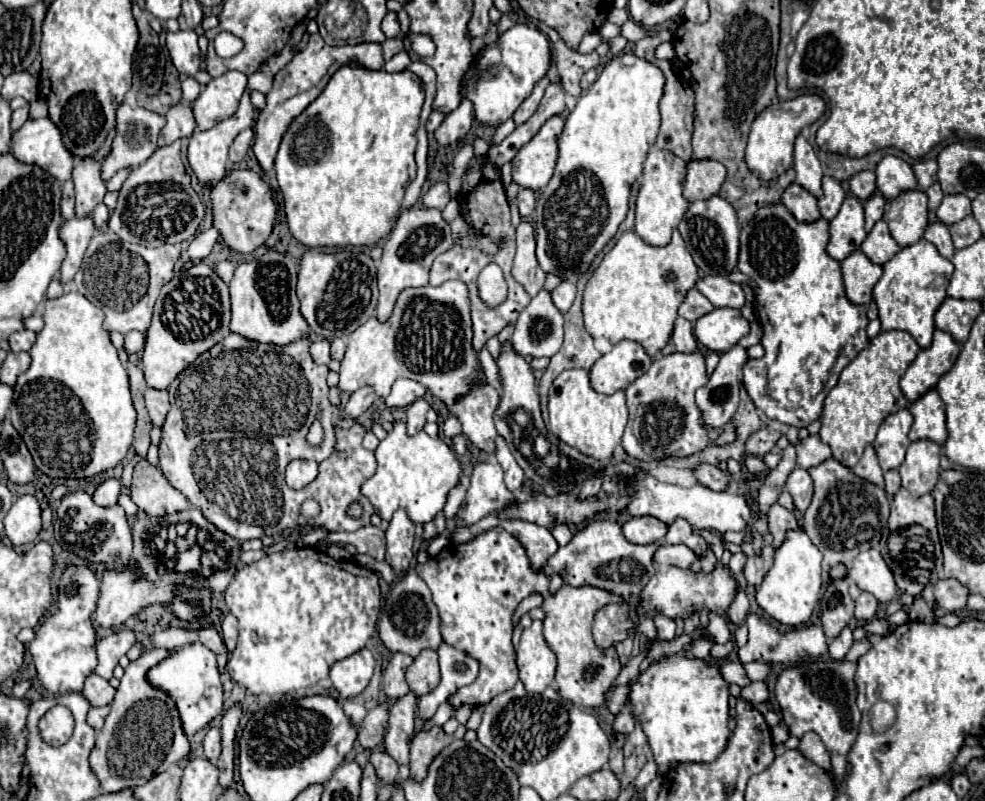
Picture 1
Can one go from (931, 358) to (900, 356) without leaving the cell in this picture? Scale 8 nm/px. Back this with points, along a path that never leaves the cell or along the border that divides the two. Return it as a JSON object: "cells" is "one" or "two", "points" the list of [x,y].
{"cells":"two","points":[[910,403],[905,398],[903,392],[901,392],[900,381],[913,363],[913,360],[917,357],[920,349]]}

